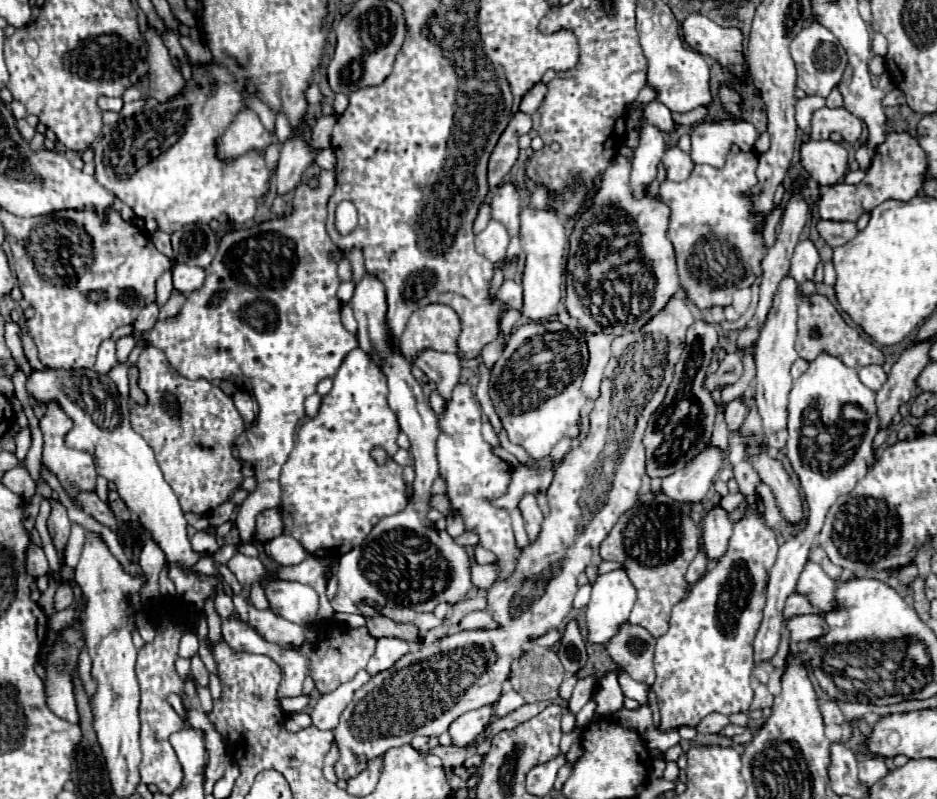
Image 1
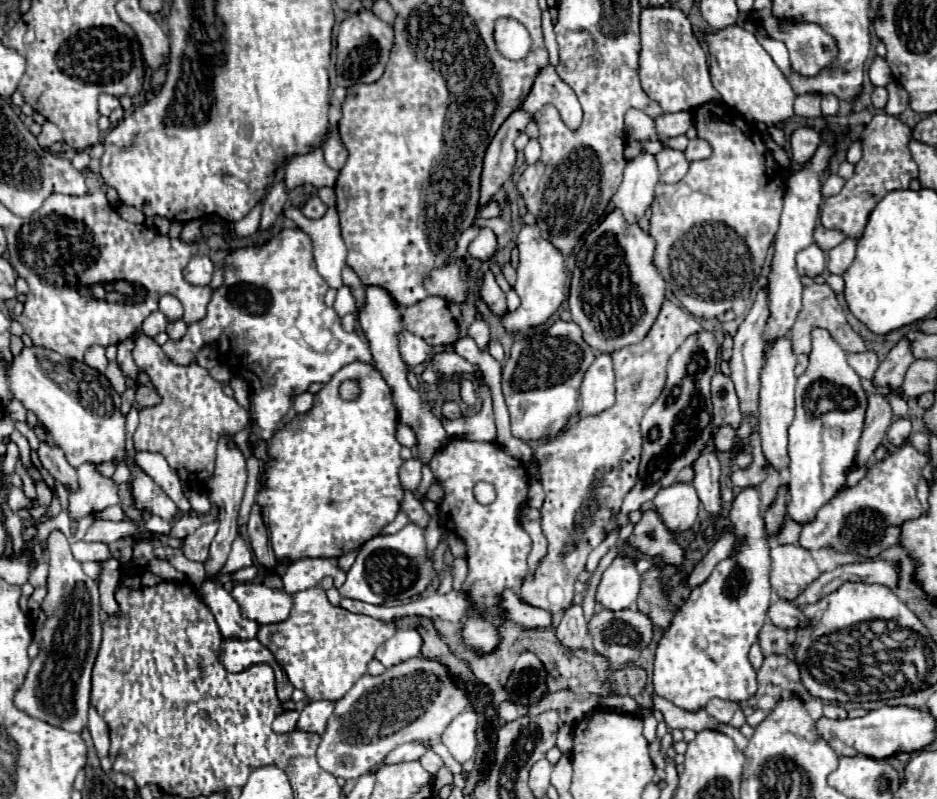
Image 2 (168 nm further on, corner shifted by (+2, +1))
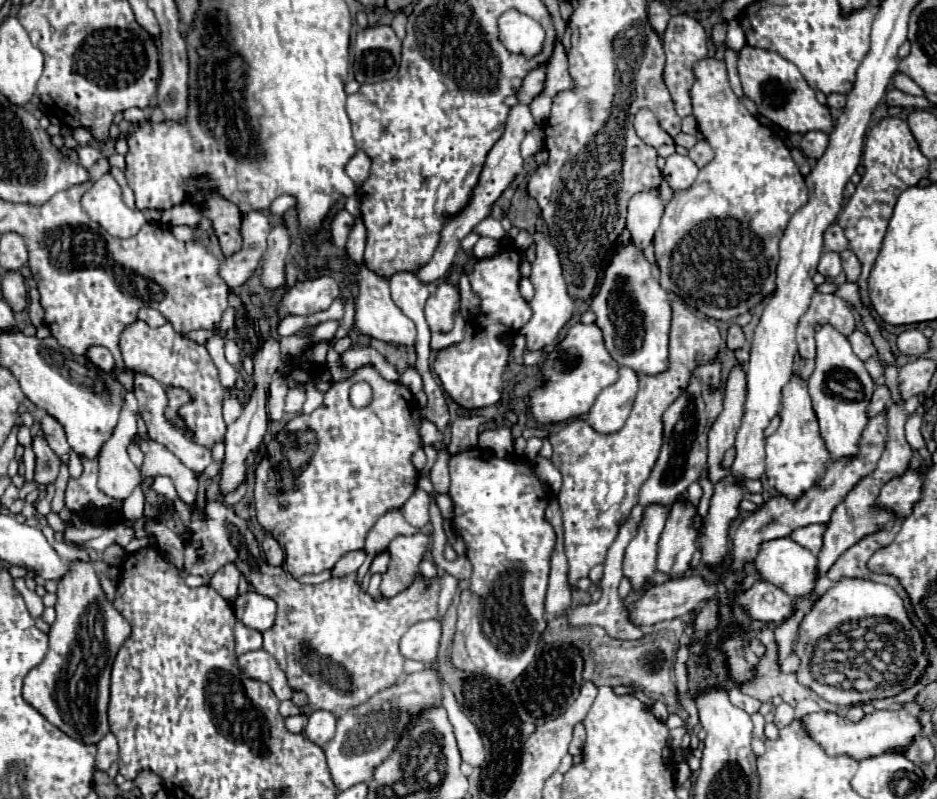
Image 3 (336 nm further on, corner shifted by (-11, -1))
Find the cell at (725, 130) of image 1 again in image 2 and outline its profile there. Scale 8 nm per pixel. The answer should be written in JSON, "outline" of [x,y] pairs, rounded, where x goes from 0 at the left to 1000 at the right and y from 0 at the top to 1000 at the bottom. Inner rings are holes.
{"outline":[[[741,173],[741,175],[736,175],[736,180],[734,180],[734,185],[730,188],[730,193],[732,193],[732,200],[734,200],[734,203],[751,200],[751,198],[758,195],[758,183],[756,183],[756,178],[751,178],[749,173]]]}

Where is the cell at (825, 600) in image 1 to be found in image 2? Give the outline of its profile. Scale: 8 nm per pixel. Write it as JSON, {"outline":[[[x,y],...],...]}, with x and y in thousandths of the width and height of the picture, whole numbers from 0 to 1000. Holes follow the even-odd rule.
{"outline":[[[826,681],[822,686],[822,731],[830,748],[850,751],[862,731],[867,731],[875,713],[864,691],[847,681]]]}

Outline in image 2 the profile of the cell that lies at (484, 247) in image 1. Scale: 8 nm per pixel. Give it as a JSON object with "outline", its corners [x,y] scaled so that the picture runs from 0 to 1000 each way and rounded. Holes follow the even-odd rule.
{"outline":[[[523,285],[512,288],[512,293],[502,303],[499,308],[499,318],[508,325],[525,325],[527,315],[531,313],[531,303],[529,303],[529,293]]]}

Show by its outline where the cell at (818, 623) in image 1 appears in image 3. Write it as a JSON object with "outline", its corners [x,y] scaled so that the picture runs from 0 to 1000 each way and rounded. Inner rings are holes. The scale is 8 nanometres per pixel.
{"outline":[[[814,726],[806,728],[797,741],[784,738],[784,743],[787,753],[799,763],[801,773],[808,773],[812,778],[834,781],[846,768],[848,761],[848,751],[842,743]]]}

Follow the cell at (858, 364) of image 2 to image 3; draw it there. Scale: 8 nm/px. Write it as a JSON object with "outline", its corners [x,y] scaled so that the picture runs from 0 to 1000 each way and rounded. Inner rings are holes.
{"outline":[[[912,413],[912,416],[906,421],[906,428],[908,428],[908,433],[910,433],[910,441],[912,441],[921,453],[936,443],[930,423],[927,423],[923,416],[919,416],[919,413]]]}

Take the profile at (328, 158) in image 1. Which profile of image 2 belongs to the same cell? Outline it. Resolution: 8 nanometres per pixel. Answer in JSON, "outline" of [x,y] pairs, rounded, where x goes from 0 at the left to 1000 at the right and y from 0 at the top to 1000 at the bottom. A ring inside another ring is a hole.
{"outline":[[[356,160],[350,175],[346,178],[346,200],[354,213],[365,213],[365,208],[369,205],[369,198],[371,198],[371,188],[363,175],[361,163]]]}

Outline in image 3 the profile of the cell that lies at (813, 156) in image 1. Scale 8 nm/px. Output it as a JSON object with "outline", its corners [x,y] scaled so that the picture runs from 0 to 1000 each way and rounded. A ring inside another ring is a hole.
{"outline":[[[861,165],[855,175],[855,190],[861,195],[861,198],[876,198],[880,185],[883,185],[883,178],[885,178],[885,168],[883,165]]]}

